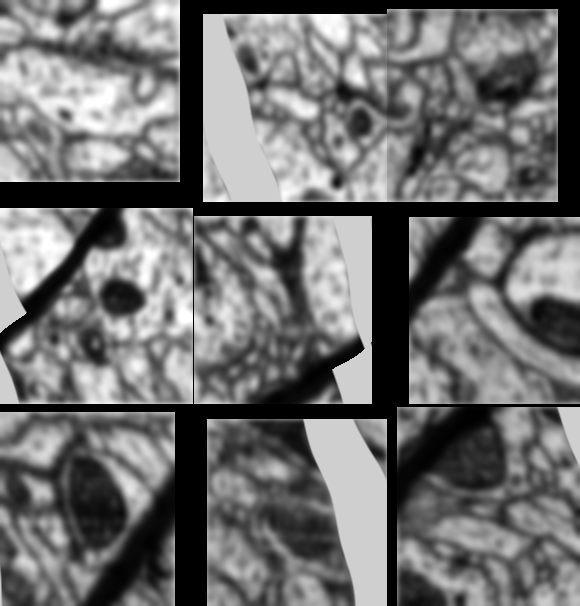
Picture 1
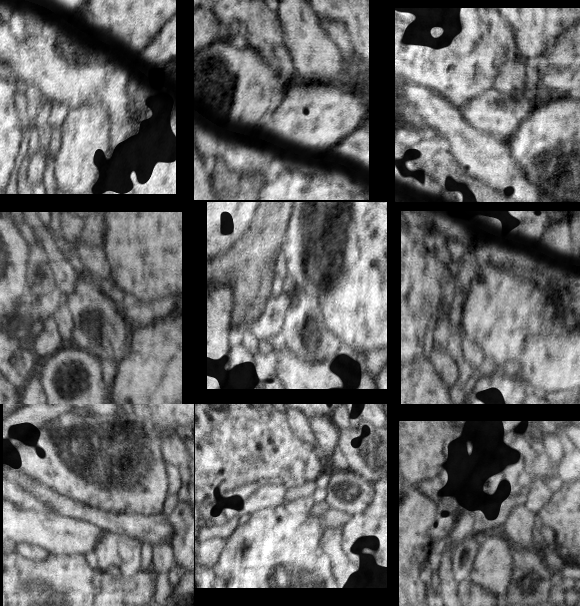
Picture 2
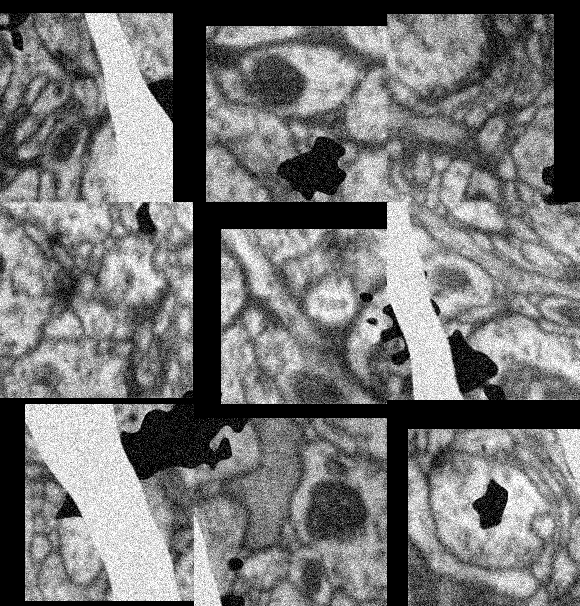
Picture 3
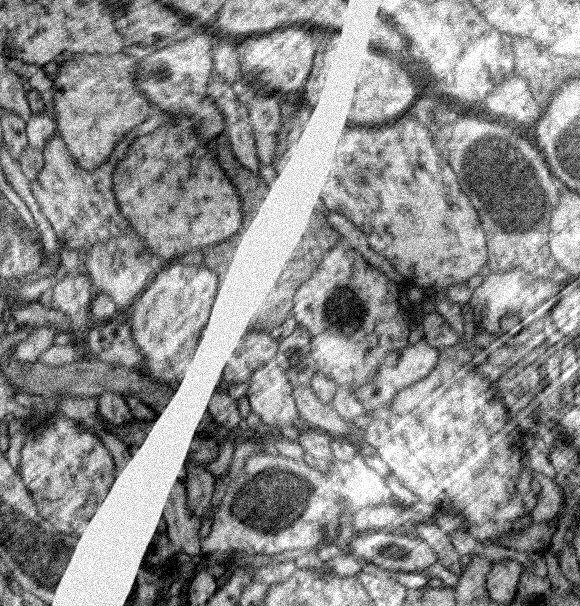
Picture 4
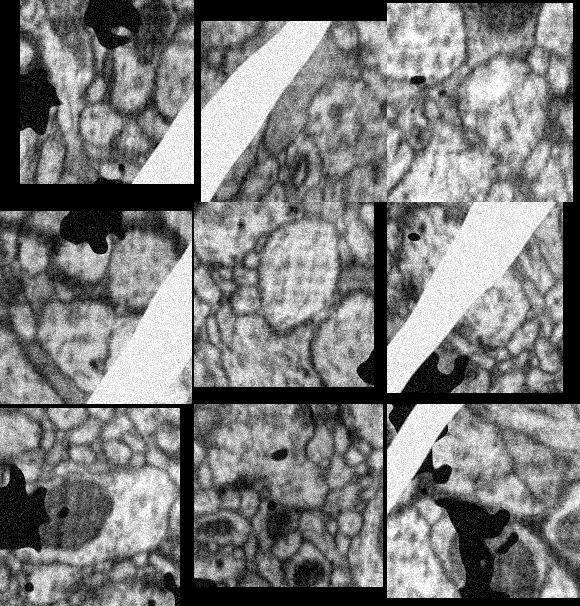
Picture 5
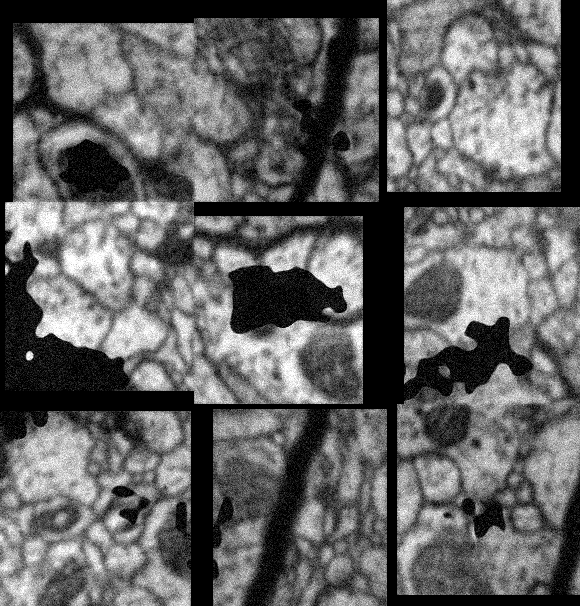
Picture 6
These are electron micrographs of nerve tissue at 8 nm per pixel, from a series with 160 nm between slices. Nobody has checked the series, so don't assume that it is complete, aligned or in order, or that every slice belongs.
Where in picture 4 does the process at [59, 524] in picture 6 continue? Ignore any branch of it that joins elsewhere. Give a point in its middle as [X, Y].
[472, 598]

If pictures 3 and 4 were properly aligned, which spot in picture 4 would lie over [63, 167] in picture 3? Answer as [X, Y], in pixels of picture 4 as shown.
[101, 340]

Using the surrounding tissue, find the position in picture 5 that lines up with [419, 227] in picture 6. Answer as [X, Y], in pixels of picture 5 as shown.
[47, 456]

